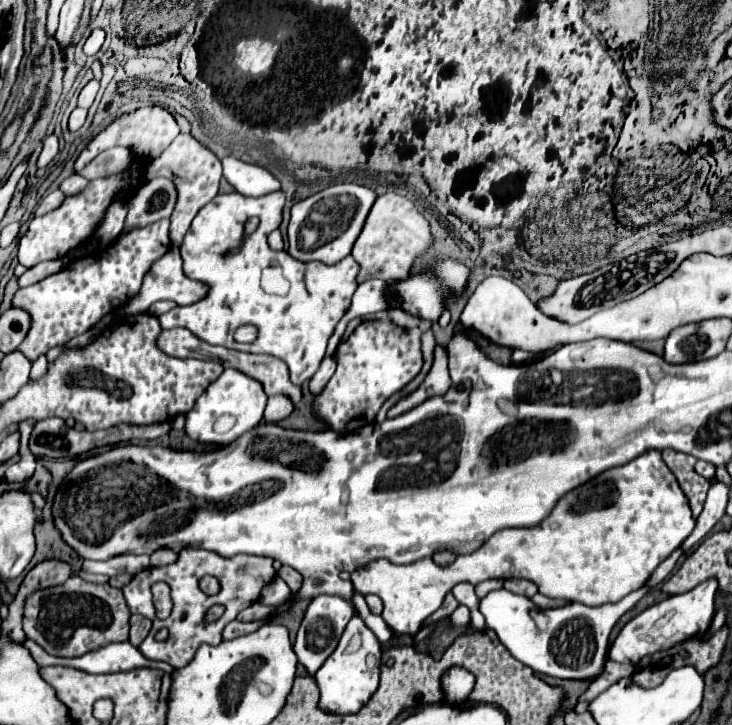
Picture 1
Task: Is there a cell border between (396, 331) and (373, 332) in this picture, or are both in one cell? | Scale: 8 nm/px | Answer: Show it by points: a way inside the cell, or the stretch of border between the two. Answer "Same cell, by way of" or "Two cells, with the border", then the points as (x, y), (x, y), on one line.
Same cell, by way of (371, 325)

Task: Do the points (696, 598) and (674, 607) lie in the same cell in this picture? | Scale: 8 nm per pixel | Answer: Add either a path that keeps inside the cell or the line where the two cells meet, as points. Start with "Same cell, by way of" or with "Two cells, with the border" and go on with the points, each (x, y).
Same cell, by way of (691, 607)

